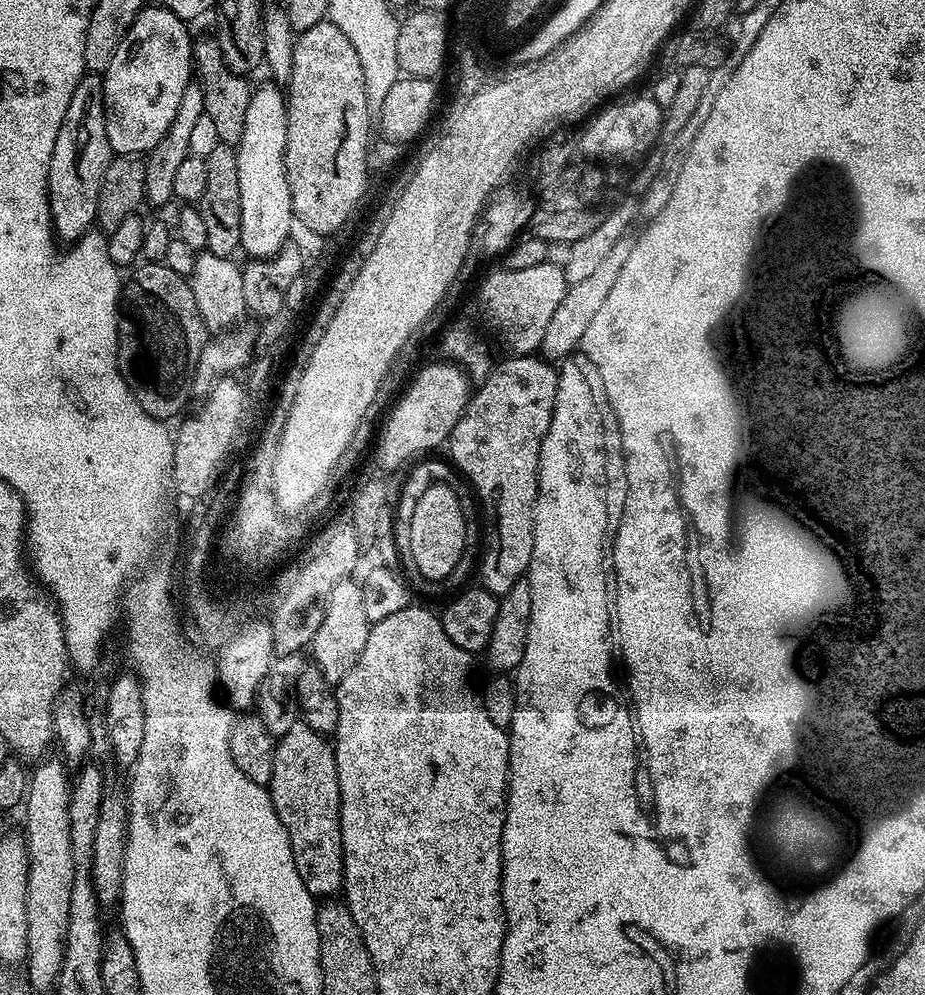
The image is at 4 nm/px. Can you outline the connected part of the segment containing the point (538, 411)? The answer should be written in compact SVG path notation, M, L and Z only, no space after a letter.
M529 354L526 356L512 356L508 358L505 364L497 363L489 372L488 377L479 381L480 388L471 393L468 404L464 408L464 413L458 418L458 422L454 426L451 436L446 441L446 448L452 451L451 463L465 476L466 479L472 483L472 488L476 491L476 496L480 499L480 512L484 515L484 553L480 556L480 580L487 592L494 594L498 598L505 596L510 590L510 586L514 586L514 582L525 579L528 567L530 566L530 558L534 550L534 510L536 509L536 475L540 469L540 447L544 441L546 430L552 421L552 411L554 410L554 398L556 397L556 382L558 379L558 372L549 361L541 358L536 354Z

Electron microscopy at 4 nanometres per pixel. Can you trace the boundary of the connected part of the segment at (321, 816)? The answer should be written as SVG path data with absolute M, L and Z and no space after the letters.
M297 722L275 741L272 777L266 785L272 805L290 838L294 866L316 898L332 898L344 886L344 855L340 829L338 766L331 743L311 726Z

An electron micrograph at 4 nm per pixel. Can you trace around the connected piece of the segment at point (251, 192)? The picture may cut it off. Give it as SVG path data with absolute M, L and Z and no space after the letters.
M267 83L253 91L250 106L246 106L242 138L235 145L235 150L238 158L238 190L242 190L240 248L248 256L271 258L289 239L288 231L294 225L294 217L284 165L288 105L285 93L275 83Z

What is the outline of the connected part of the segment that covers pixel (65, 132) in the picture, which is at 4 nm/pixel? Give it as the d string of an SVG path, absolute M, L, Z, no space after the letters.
M86 74L74 86L70 106L66 106L66 118L62 118L62 130L54 142L54 154L50 158L48 171L48 205L52 211L52 226L61 241L75 242L93 227L98 206L98 190L106 174L106 166L114 158L110 142L106 138L106 118L104 117L104 78L100 74Z

